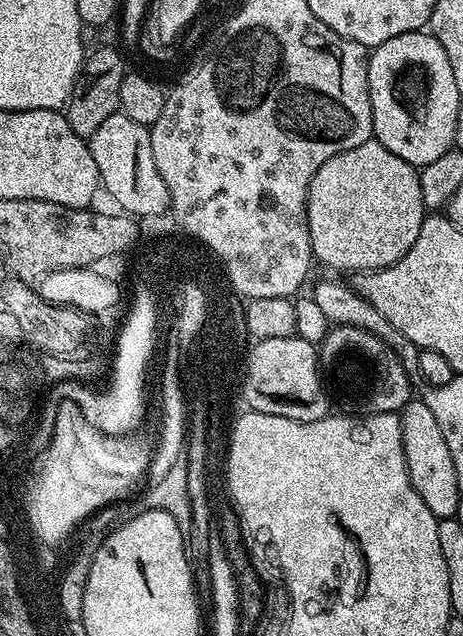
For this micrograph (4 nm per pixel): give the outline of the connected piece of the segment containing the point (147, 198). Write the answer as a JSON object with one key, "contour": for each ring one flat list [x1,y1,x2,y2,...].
{"contour":[[117,113,109,117,93,133,89,140,93,161,97,161,99,181,102,190,111,194,116,208,132,217,139,215,159,215,169,207,165,181,157,173,151,148,151,132,137,121]]}

